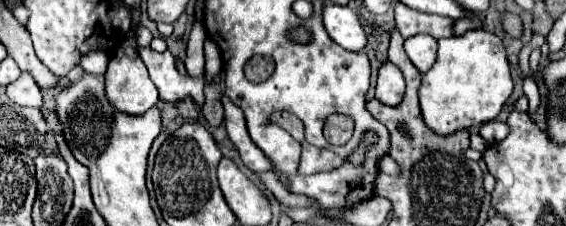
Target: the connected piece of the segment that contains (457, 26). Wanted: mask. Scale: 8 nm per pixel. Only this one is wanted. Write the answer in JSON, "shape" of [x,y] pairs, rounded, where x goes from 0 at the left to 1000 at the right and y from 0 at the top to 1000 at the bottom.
{"shape":[[[836,75],[836,84],[807,84],[807,93],[800,93],[800,146],[804,155],[814,155],[832,119],[850,119],[850,84]]]}

